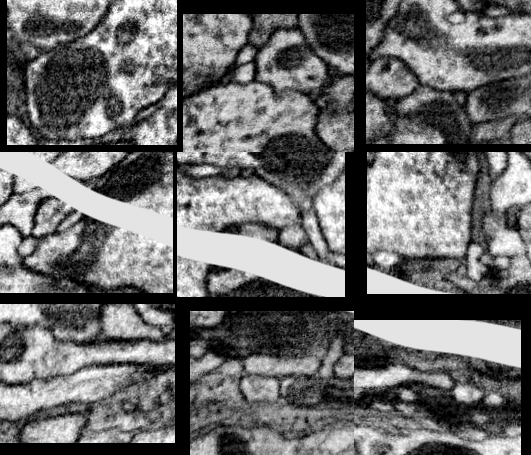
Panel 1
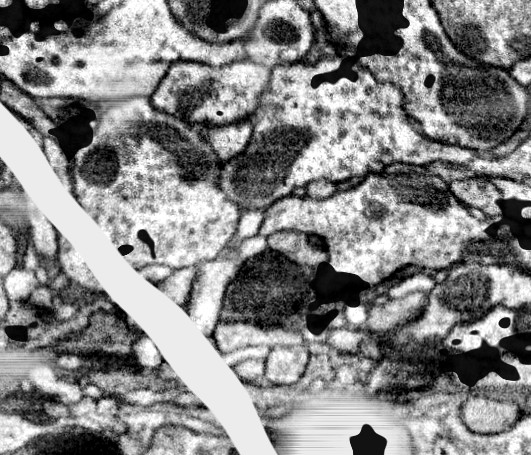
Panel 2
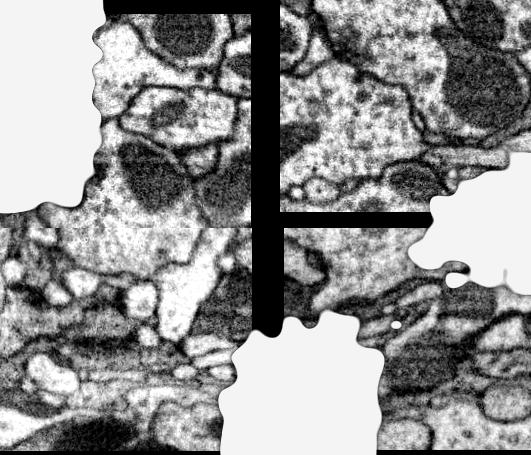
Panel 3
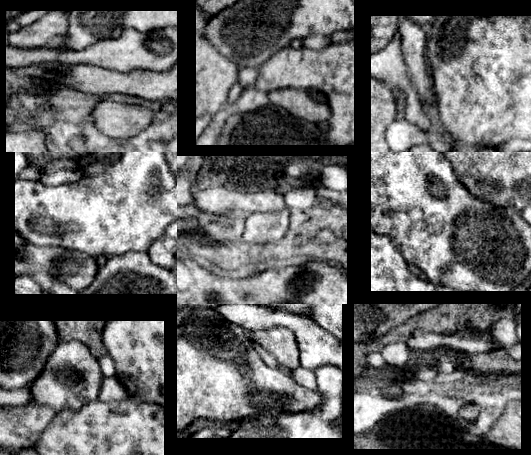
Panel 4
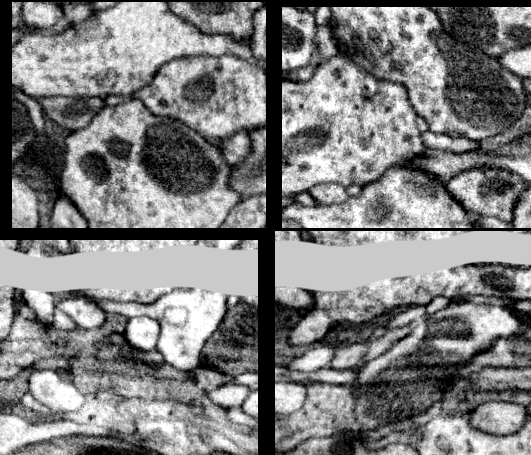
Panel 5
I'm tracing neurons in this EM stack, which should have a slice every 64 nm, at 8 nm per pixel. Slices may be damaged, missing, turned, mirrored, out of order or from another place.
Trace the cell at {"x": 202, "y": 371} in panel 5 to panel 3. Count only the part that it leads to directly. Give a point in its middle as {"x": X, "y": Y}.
{"x": 196, "y": 345}

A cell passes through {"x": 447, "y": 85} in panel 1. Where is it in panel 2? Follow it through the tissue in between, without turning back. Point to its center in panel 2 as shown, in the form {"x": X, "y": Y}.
{"x": 121, "y": 56}

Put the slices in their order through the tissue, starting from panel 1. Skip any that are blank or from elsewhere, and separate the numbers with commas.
1, 4, 2, 3, 5

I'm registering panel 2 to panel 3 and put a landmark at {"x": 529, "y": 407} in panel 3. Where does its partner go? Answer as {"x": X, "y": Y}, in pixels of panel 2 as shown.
{"x": 518, "y": 418}

